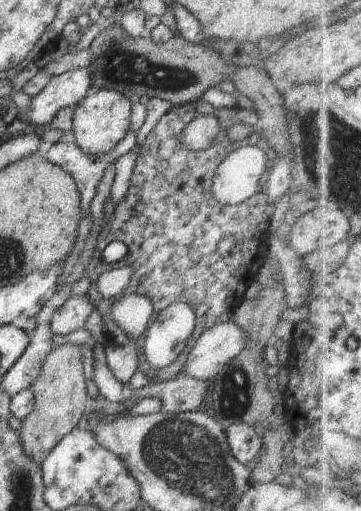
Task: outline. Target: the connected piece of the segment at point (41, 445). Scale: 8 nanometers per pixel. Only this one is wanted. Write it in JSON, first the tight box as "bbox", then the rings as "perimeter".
{"bbox":[19,344,89,464],"perimeter":[[[52,344],[51,350],[42,362],[37,380],[31,385],[30,390],[35,399],[34,409],[21,422],[19,436],[25,454],[40,464],[64,436],[78,427],[86,410],[89,395],[86,391],[81,348],[78,344]]]}

